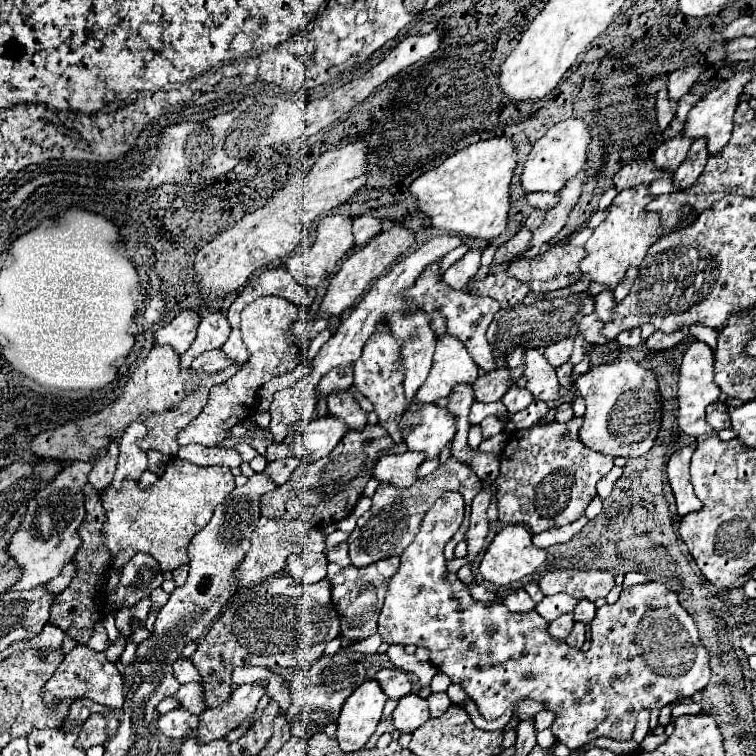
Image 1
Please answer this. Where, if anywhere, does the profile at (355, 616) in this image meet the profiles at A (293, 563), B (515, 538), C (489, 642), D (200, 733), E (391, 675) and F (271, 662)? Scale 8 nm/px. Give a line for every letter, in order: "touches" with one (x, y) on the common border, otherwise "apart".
A: touches (326, 570)
B: apart
C: touches (385, 593)
D: apart
E: apart
F: touches (334, 605)

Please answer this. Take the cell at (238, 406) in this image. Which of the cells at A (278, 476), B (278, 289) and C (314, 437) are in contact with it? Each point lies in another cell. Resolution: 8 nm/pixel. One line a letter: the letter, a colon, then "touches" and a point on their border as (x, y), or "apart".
A: apart
B: touches (269, 295)
C: apart

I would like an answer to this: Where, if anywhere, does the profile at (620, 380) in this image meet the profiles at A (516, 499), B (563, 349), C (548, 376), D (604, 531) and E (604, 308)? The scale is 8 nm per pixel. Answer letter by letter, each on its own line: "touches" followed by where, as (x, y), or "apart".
A: touches (588, 446)
B: apart
C: apart
D: touches (660, 417)
E: apart

